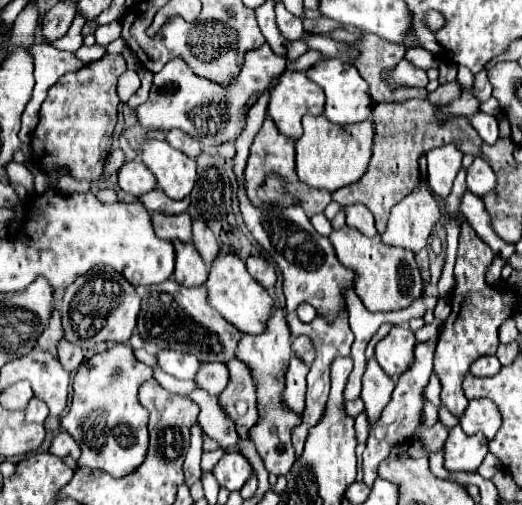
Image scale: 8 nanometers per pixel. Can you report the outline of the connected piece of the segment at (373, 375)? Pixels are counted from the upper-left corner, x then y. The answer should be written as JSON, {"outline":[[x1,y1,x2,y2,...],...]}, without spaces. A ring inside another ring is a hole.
{"outline":[[370,358,366,364,366,372,362,376,362,394,360,394,360,398,366,404,366,414,370,422,378,420,382,408,390,400,392,390,394,390,394,382,390,380,390,376,386,376,378,366,378,362]]}

